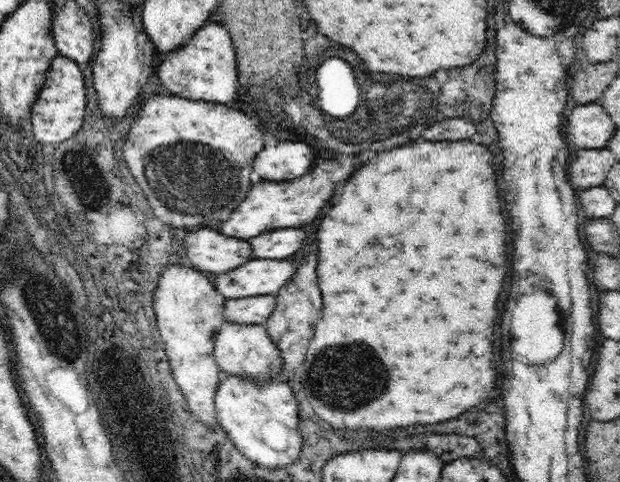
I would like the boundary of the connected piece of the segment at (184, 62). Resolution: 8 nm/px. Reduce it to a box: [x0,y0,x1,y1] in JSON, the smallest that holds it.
[158,22,242,103]

